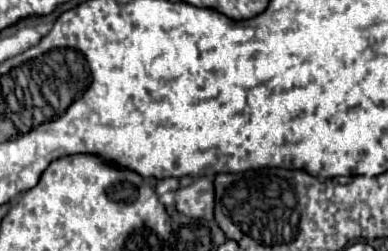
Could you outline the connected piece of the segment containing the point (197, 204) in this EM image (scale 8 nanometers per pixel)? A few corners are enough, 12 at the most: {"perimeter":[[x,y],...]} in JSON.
{"perimeter":[[196,178],[176,190],[176,210],[214,220],[214,182]]}

